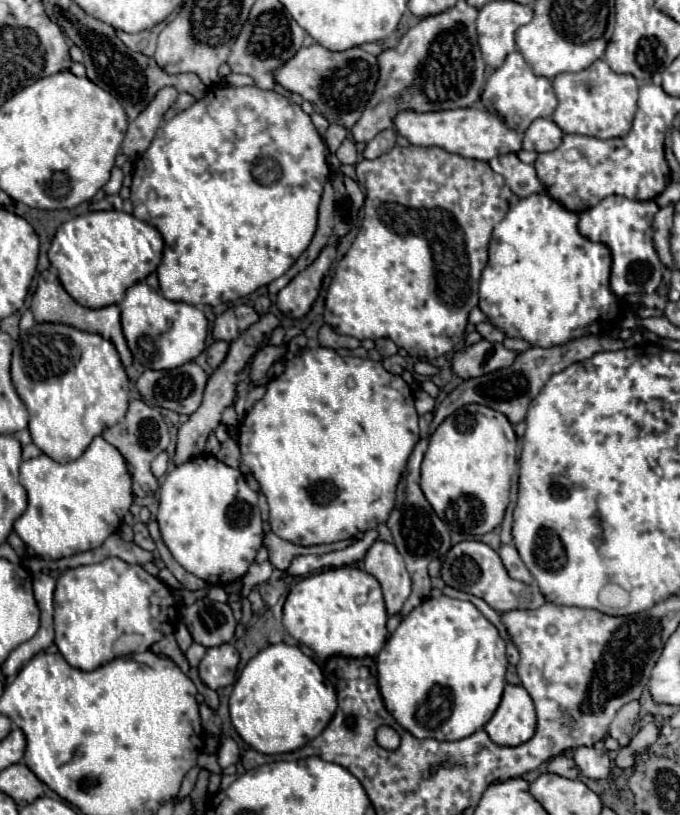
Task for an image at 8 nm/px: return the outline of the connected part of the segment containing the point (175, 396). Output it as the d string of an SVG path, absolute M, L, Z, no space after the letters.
M194 361L168 371L146 369L136 381L138 393L152 405L176 413L194 413L202 403L208 375Z

